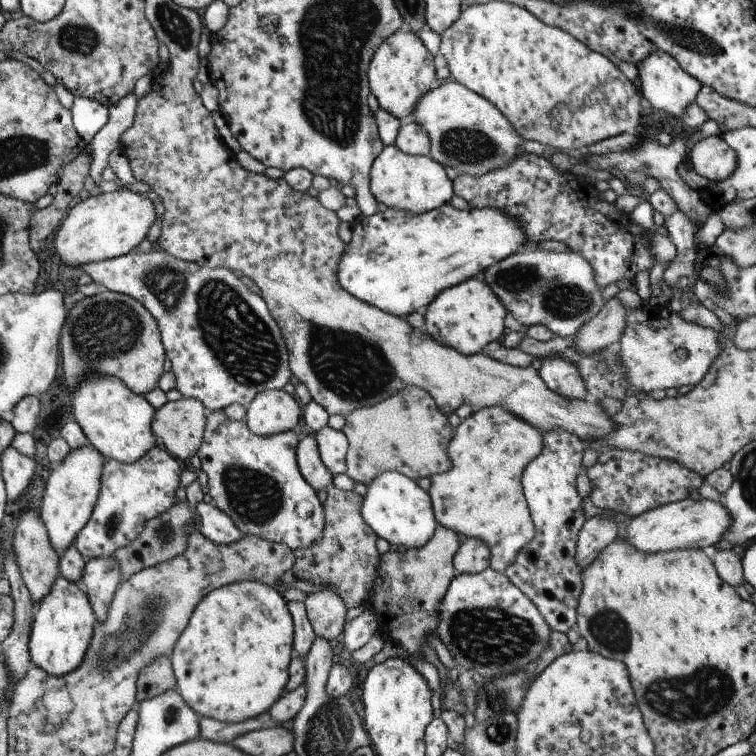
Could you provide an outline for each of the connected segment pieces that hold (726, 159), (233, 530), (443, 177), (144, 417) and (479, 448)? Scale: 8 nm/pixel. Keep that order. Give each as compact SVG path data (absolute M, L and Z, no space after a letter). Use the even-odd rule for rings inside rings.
M720 134L698 141L688 156L694 172L714 183L728 180L738 164L736 150L732 150Z
M201 501L197 505L197 515L198 531L214 543L228 546L243 537L234 522L218 507Z
M394 143L385 146L372 163L370 192L381 207L405 210L417 215L449 203L455 195L453 181L439 162L430 156L406 154Z
M93 373L84 378L71 392L74 421L86 435L88 442L105 459L122 463L139 461L156 447L156 435L152 430L156 408L148 402L145 395L136 394L126 383L116 376Z
M502 406L474 411L455 428L454 438L448 444L452 468L430 478L428 494L438 525L486 542L490 548L489 567L501 573L536 534L524 496L522 474L544 448L542 433Z

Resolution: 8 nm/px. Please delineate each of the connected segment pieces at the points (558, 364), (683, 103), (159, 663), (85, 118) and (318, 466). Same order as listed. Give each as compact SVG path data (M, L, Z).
M560 356L546 357L542 361L538 374L550 390L571 400L585 399L587 390L584 379L580 378L580 373L572 362Z
M655 50L650 53L640 64L638 68L638 90L656 110L664 110L674 118L682 117L684 110L695 102L697 94L703 87L693 76L690 76L678 61L670 54Z
M156 658L150 666L143 669L138 680L138 702L152 700L168 690L176 689L176 676L171 658Z
M74 97L74 104L70 110L74 115L75 129L83 135L86 144L91 144L96 132L109 119L109 107L89 98Z
M308 432L307 436L300 440L296 449L296 458L302 476L316 492L327 490L334 484L332 482L334 476L321 460L318 443L313 433Z

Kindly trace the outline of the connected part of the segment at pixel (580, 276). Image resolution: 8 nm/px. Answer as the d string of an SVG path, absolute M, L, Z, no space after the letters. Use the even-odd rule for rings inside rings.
M536 250L516 252L484 270L484 282L500 298L507 312L524 326L542 324L560 337L574 337L581 326L596 318L606 300L596 284L596 274L588 260L572 251Z

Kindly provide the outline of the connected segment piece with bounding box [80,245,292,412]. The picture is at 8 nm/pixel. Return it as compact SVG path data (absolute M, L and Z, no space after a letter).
M157 245L148 253L140 250L80 266L93 282L135 298L155 316L162 332L163 346L167 347L171 371L176 377L176 389L183 397L196 398L208 412L225 410L235 403L247 407L255 397L266 390L282 390L288 386L292 371L288 347L283 339L282 327L272 318L271 309L261 296L254 294L234 272L226 268L212 268L176 258Z

